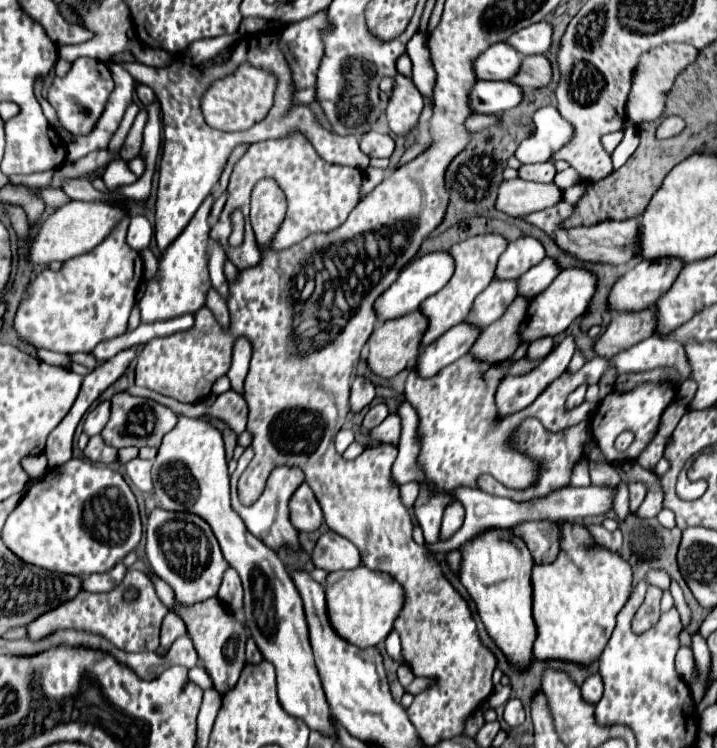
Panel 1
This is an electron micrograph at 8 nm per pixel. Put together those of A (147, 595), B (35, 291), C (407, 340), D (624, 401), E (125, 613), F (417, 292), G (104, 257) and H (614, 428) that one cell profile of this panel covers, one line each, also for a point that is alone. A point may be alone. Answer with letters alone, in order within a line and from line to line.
A E
B G
C
D H
F

